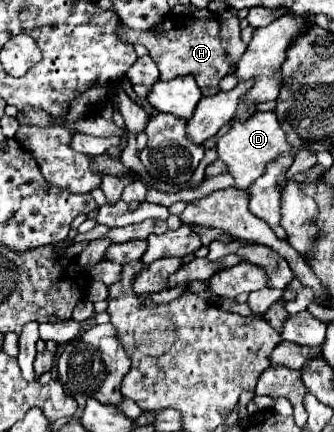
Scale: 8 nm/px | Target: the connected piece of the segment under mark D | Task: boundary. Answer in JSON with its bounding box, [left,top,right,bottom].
[218,112,290,188]

